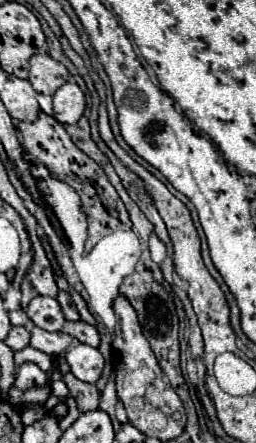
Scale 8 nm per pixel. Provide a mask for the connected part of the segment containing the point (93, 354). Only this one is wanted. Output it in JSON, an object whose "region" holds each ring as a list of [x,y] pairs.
{"region":[[[84,343],[70,347],[66,351],[66,361],[70,365],[70,371],[80,381],[86,381],[86,383],[96,383],[102,373],[102,367],[104,367],[104,359],[102,359],[100,351],[90,345],[84,345]]]}

